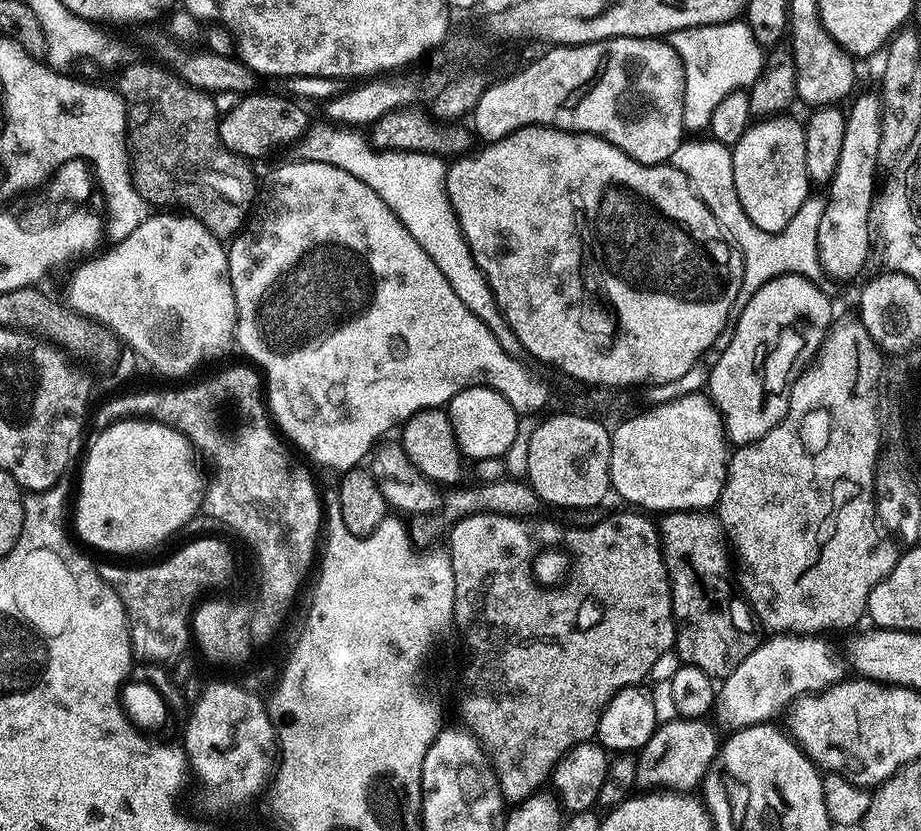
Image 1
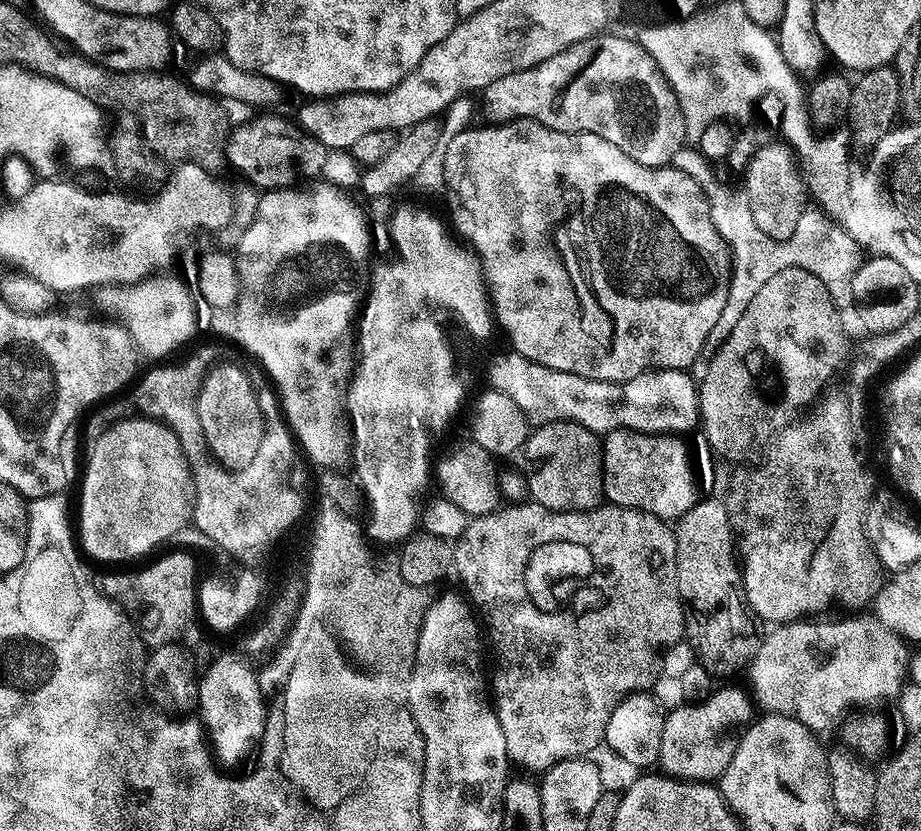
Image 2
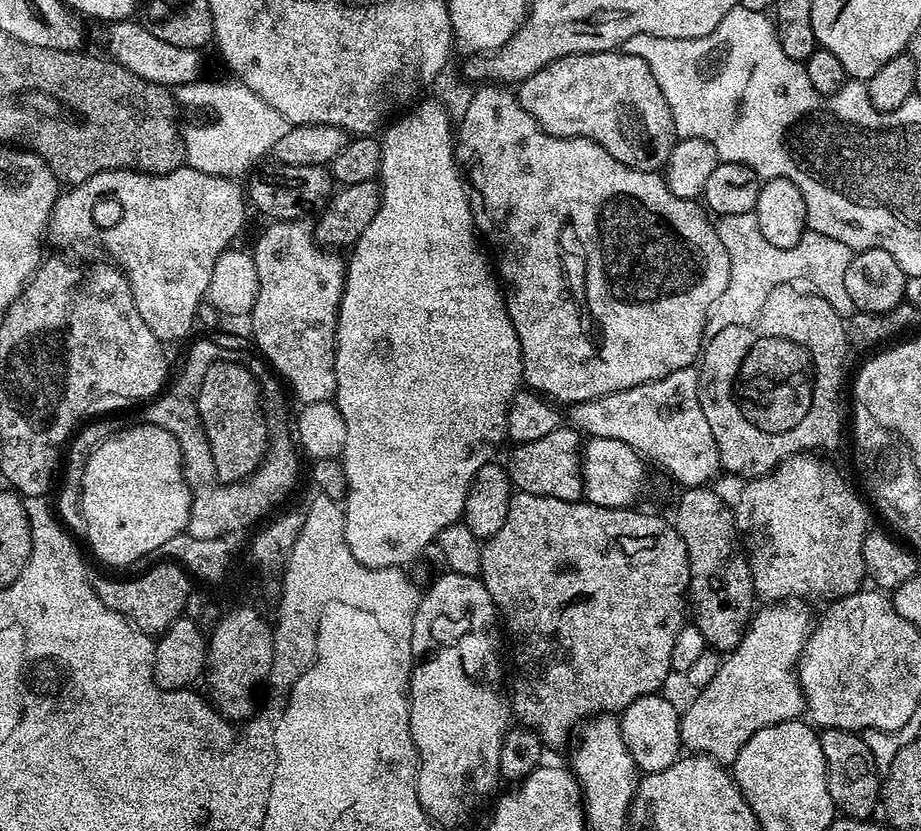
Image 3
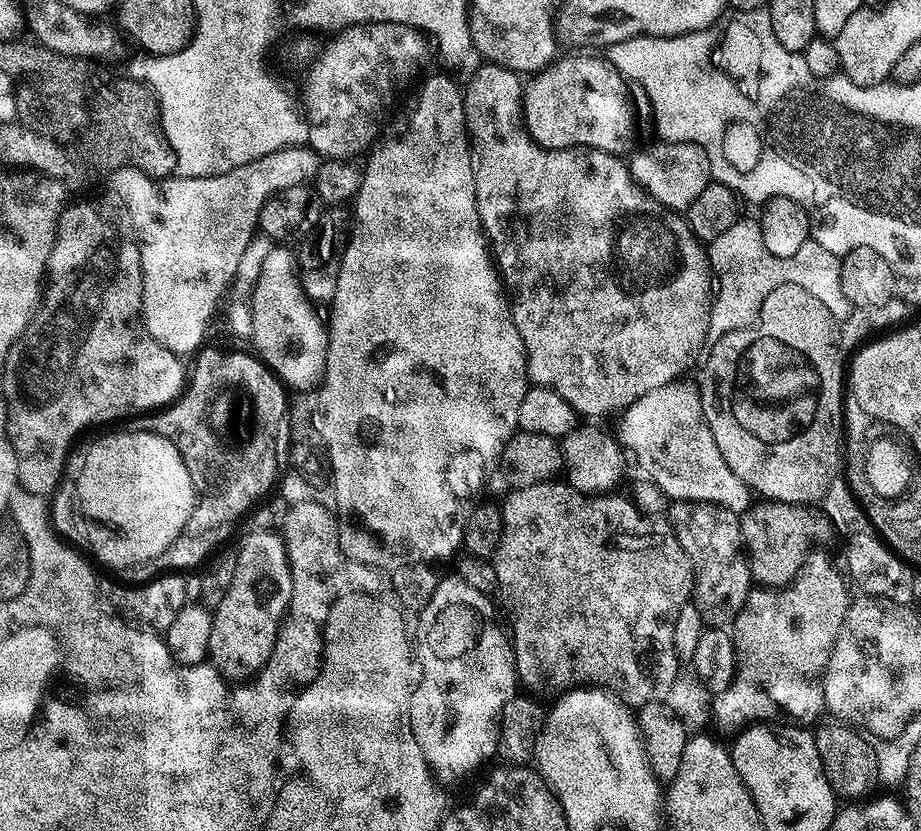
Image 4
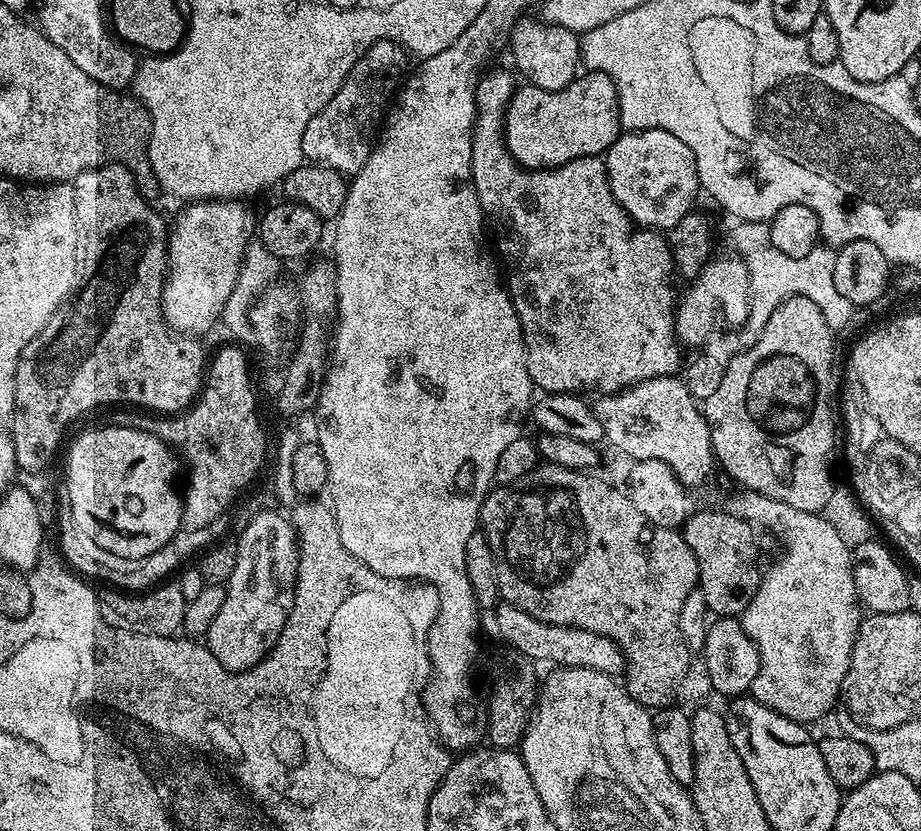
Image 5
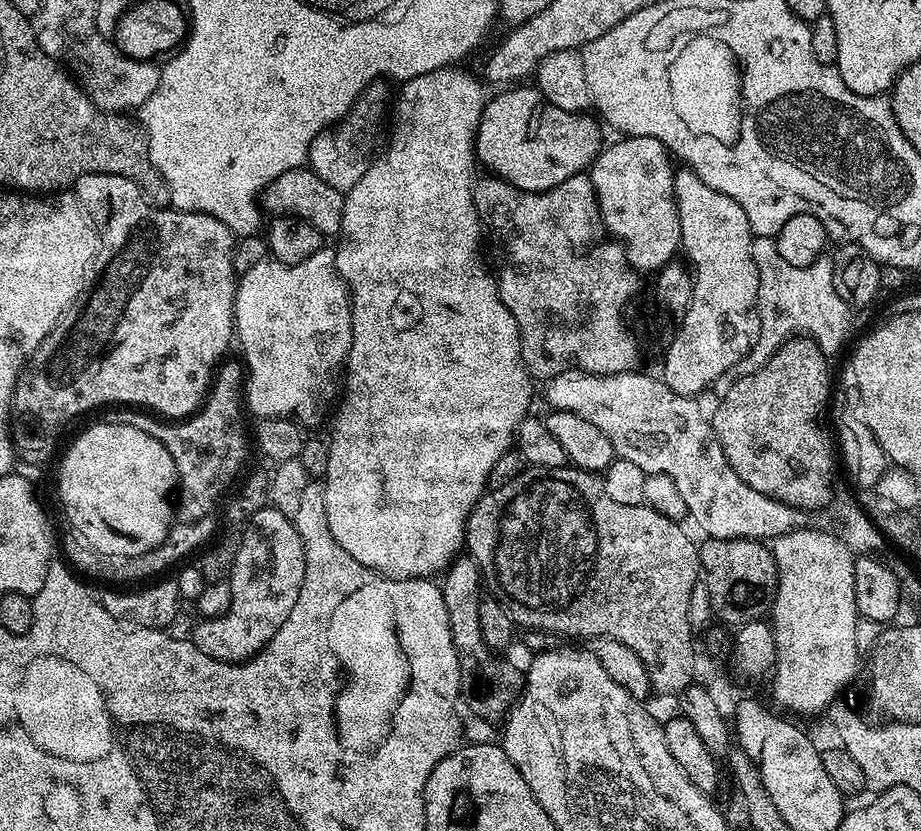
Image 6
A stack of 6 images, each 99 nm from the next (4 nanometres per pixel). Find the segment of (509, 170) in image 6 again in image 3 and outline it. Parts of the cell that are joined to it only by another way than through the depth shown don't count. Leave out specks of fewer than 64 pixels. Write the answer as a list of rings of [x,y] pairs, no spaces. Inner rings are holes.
[[[623,50],[563,56],[520,83],[518,95],[520,105],[535,118],[542,131],[552,136],[581,136],[590,139],[604,147],[618,162],[636,168],[639,172],[659,173],[667,165],[672,147],[678,142],[670,106],[650,66],[646,66],[642,58],[626,54]]]

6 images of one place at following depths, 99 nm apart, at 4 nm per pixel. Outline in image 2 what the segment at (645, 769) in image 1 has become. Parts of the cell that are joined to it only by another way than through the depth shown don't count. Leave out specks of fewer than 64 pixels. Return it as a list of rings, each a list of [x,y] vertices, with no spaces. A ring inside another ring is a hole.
[[[717,687],[707,700],[684,702],[681,708],[669,711],[662,726],[659,771],[678,780],[719,781],[726,766],[730,766],[730,758],[734,758],[738,733],[753,719],[753,697],[744,692],[740,688]]]

